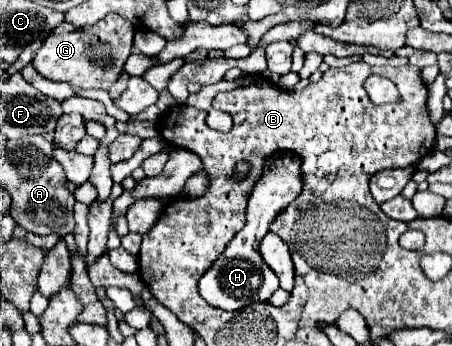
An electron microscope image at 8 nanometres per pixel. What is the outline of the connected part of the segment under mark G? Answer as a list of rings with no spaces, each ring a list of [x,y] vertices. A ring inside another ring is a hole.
[[[105,16],[95,26],[75,28],[73,24],[63,22],[57,26],[41,44],[33,58],[35,70],[53,82],[69,82],[79,88],[103,88],[109,90],[117,78],[123,74],[123,64],[133,48],[135,28],[127,24],[121,16]]]

